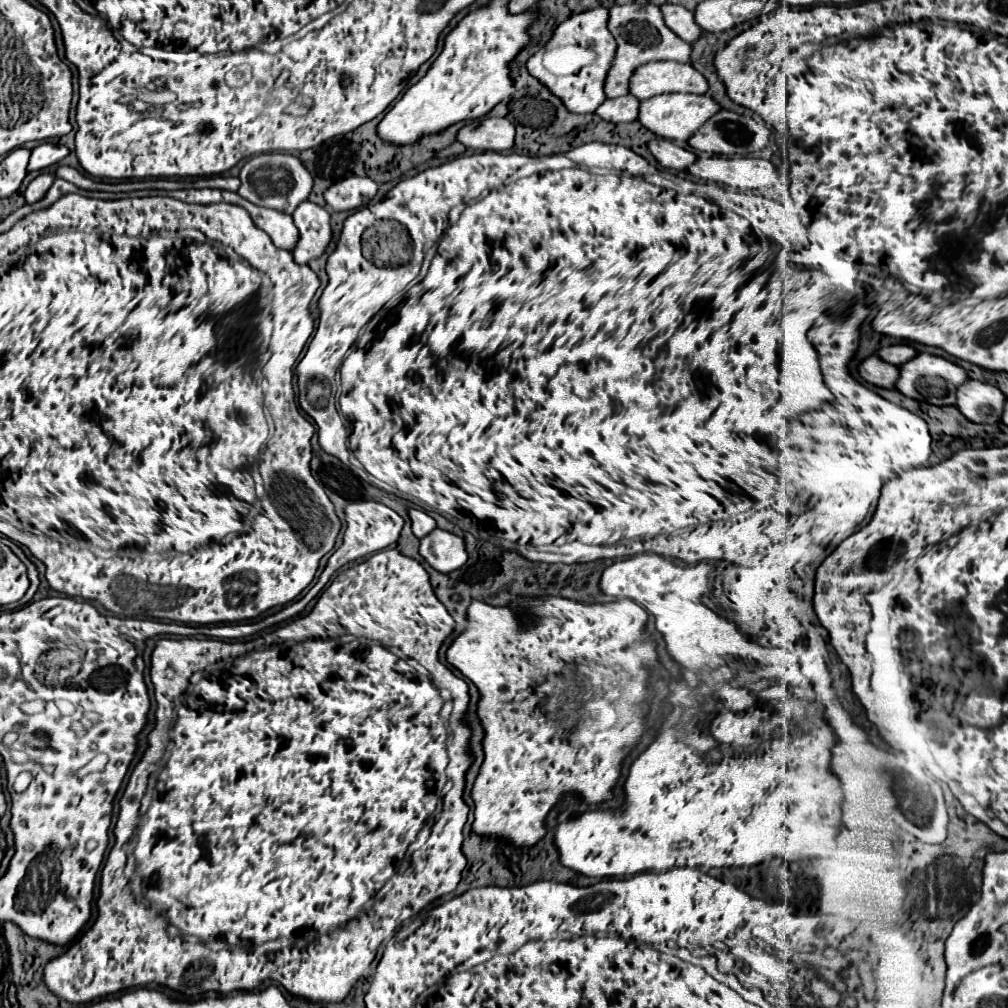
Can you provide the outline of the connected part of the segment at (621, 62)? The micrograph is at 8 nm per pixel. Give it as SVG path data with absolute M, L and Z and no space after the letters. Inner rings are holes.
M614 5L608 17L608 29L616 37L616 57L612 59L612 69L608 69L608 81L604 81L606 97L620 97L628 93L628 81L636 67L648 61L668 61L668 57L688 57L672 59L690 63L690 45L680 41L664 23L662 13L656 5Z

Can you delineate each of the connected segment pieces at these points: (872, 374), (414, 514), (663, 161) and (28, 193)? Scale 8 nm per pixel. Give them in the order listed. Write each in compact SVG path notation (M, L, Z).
M876 355L864 359L858 367L858 373L860 377L874 385L874 387L884 387L884 389L894 389L894 383L896 383L896 377L898 377L898 367L878 359Z
M410 509L408 515L410 515L410 519L412 519L412 533L414 533L418 539L426 537L430 531L436 529L436 521L434 521L428 513L418 511L418 509Z
M654 139L654 141L650 141L648 143L648 151L662 167L674 169L674 171L686 169L688 165L692 165L696 161L696 153L678 147L672 141L668 141L668 139Z
M40 173L34 181L30 181L30 185L26 187L26 191L24 191L24 197L26 197L26 203L36 203L36 201L40 201L44 195L46 195L46 191L50 189L50 185L54 183L54 175L50 175L50 173Z

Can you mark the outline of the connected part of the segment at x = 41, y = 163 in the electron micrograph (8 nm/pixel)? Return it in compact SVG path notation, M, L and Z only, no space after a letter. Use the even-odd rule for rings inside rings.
M42 143L36 149L32 149L28 171L40 171L44 167L60 163L66 155L68 155L68 147L54 145L54 143Z

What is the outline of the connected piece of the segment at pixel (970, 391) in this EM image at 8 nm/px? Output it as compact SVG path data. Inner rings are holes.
M966 381L956 391L956 409L972 423L998 423L1004 401L998 387L980 381Z

